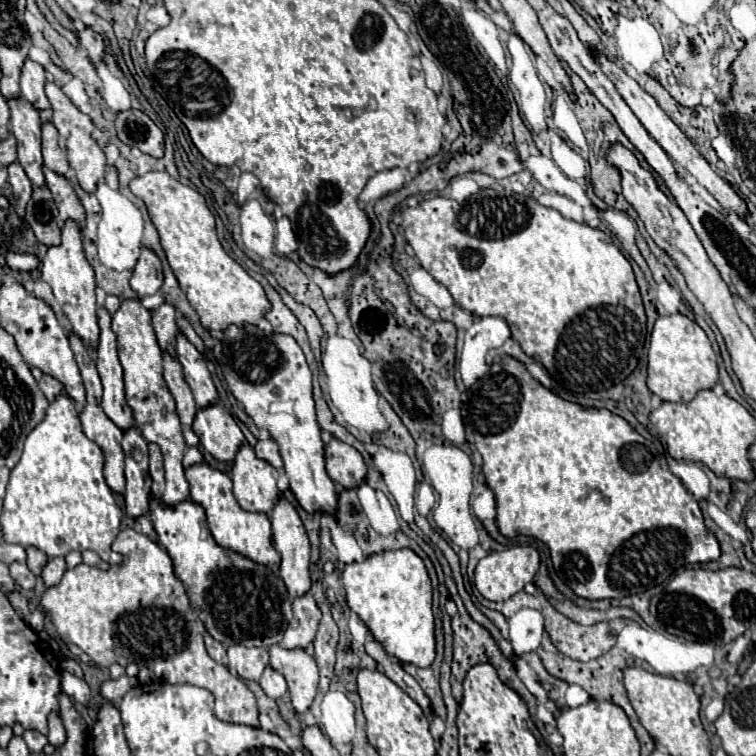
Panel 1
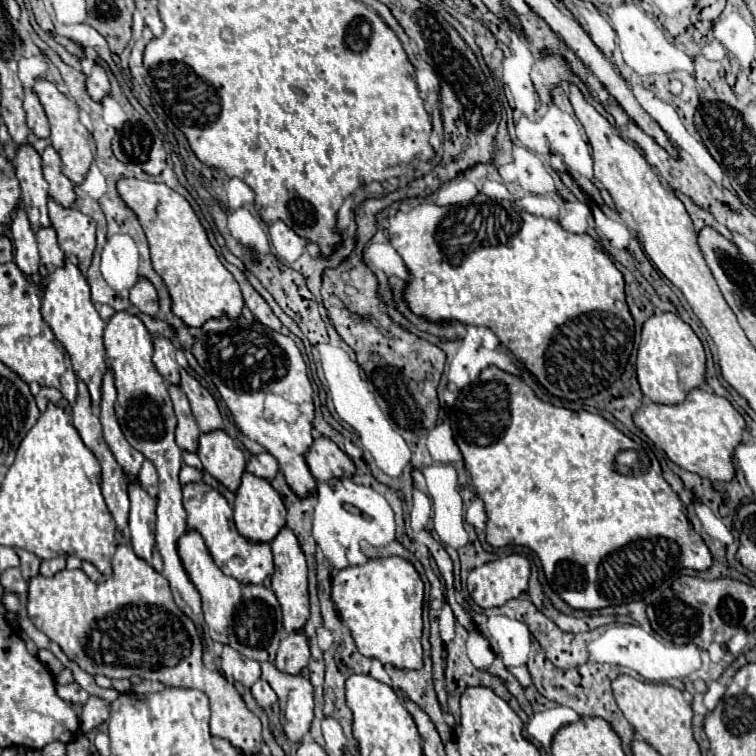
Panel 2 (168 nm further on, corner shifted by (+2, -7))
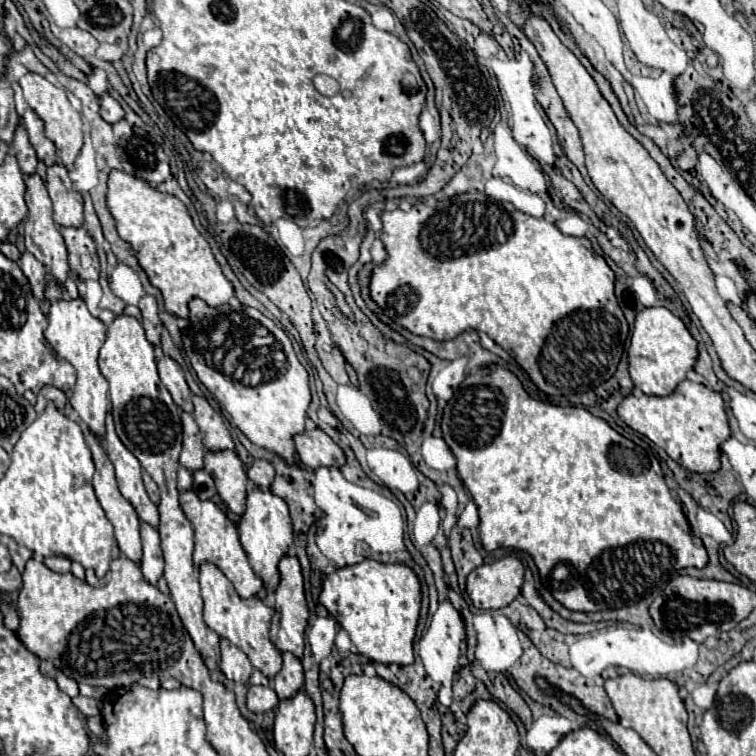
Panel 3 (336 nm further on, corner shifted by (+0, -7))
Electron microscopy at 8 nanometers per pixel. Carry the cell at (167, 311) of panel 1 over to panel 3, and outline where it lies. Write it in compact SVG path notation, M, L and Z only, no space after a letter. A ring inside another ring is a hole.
M162 355L162 359L158 359L158 375L160 381L164 383L164 387L170 391L172 399L188 413L192 413L192 393L190 387L184 379L182 367L168 355Z

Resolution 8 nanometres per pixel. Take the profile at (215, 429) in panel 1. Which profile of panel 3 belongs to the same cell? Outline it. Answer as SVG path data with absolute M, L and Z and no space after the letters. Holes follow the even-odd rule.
M206 451L204 469L214 477L216 491L226 507L242 515L246 507L248 477L236 451Z

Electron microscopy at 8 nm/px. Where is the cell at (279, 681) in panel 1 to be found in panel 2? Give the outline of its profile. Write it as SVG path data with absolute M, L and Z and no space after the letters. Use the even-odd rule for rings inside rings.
M262 679L252 685L252 697L256 699L256 703L258 703L262 709L266 709L266 707L270 707L270 705L276 703L276 693L274 693L272 687L270 687L268 683L264 683Z

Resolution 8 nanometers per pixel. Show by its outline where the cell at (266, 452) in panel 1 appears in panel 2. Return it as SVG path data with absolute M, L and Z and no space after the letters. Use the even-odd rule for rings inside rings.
M264 451L264 453L260 453L260 455L254 455L254 457L248 461L246 471L252 473L252 475L256 475L256 477L262 477L262 479L266 479L266 481L272 481L274 475L278 473L278 461L276 461L268 451Z

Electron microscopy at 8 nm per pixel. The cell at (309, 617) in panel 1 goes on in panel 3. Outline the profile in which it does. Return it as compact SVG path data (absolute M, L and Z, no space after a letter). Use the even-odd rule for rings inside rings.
M284 651L282 657L284 663L280 673L274 677L274 691L280 699L286 699L296 695L304 685L304 667L300 659L294 659L294 655L290 655L290 651Z

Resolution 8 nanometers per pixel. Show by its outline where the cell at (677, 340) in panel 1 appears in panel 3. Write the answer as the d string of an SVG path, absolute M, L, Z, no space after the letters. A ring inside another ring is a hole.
M648 307L636 315L636 325L628 349L628 369L636 389L656 397L672 395L678 383L686 379L686 373L694 369L696 359L698 341L690 335L684 321L678 319L672 311L666 307Z

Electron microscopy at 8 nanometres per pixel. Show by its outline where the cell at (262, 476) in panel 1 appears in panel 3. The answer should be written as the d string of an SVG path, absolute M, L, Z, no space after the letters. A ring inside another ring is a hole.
M252 487L246 497L246 511L238 523L238 531L240 531L240 543L250 559L252 569L256 571L256 575L262 577L264 585L270 591L274 591L280 579L278 561L288 553L288 547L292 543L292 521L284 499L278 499L278 495L262 491L260 487Z

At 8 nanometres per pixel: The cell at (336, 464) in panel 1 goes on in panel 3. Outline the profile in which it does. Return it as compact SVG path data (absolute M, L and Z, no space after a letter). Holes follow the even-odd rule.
M304 431L294 437L298 459L304 467L318 469L318 467L344 467L346 455L344 451L322 431Z

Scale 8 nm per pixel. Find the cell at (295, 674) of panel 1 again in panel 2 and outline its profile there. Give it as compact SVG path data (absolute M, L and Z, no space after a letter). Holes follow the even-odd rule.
M262 663L262 679L270 683L270 687L278 695L280 703L280 723L286 733L286 739L290 743L300 743L302 737L310 731L310 723L314 717L314 699L312 699L312 683L308 683L302 675L284 675L282 671L276 671L272 663Z

